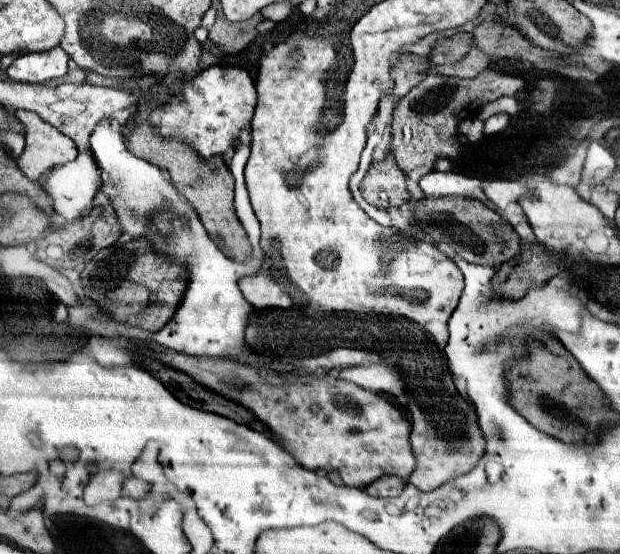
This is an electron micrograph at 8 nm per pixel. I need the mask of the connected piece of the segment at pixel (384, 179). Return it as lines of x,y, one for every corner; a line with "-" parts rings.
387,153
383,161
369,167
361,181
361,193
375,207
401,207
411,199
405,181
405,173
399,169
393,155

